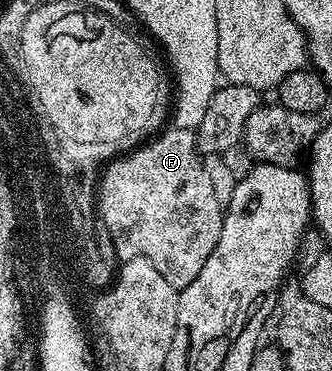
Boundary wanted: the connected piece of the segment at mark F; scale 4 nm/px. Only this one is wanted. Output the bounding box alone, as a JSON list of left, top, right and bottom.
[96,126,223,289]

